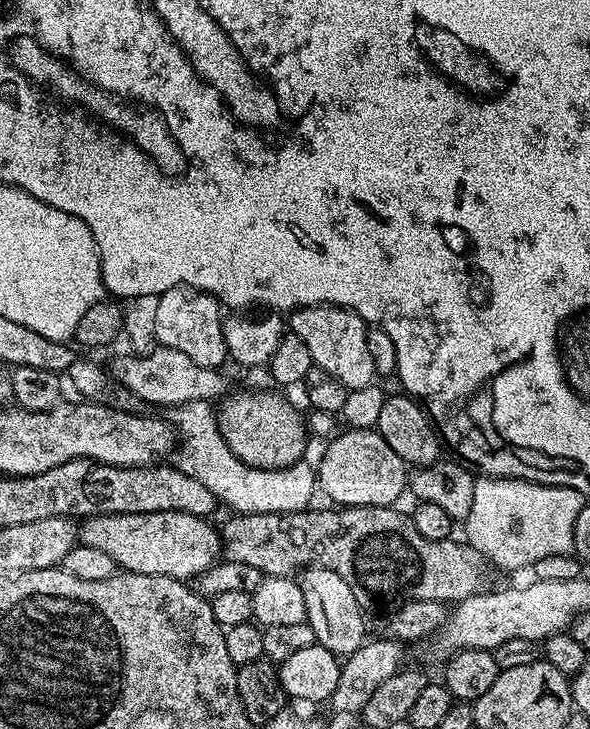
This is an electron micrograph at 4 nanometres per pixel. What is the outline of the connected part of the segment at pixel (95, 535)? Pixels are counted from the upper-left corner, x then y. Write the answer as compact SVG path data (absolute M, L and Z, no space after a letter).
M178 510L89 516L79 525L78 540L86 546L94 546L94 550L103 550L105 554L110 554L117 569L188 582L202 575L221 559L220 533L217 525L208 523L212 522L203 516Z

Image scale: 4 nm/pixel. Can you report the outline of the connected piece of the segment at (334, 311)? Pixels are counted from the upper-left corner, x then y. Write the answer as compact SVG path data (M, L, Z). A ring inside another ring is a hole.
M311 304L309 308L295 309L287 317L286 324L291 332L302 338L302 342L306 342L313 365L334 374L342 386L351 390L365 387L377 379L374 362L366 346L369 325L357 312L337 308L335 304Z

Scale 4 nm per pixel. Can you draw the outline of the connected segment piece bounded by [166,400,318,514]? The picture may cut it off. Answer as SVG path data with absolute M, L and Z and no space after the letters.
M206 400L198 402L186 402L179 404L177 408L167 413L166 419L172 425L175 435L178 437L178 447L175 449L174 466L182 470L190 478L198 478L202 486L206 486L216 496L221 505L224 504L236 514L266 514L267 512L302 512L313 503L312 495L318 492L318 472L308 462L291 464L288 468L252 468L243 464L239 458L226 446L226 442L220 433L220 422L213 405Z

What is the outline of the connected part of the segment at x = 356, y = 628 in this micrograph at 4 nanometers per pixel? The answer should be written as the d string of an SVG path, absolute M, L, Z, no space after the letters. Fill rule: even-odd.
M309 566L299 573L298 583L302 598L306 598L307 623L314 630L316 643L330 650L337 658L353 656L366 643L364 612L360 609L361 597L349 586L342 574L319 566Z

